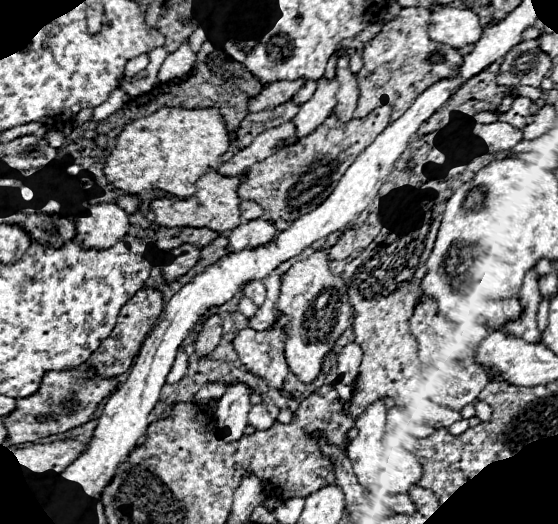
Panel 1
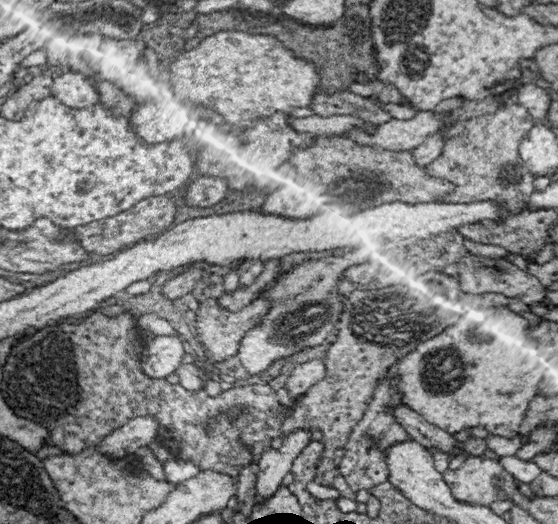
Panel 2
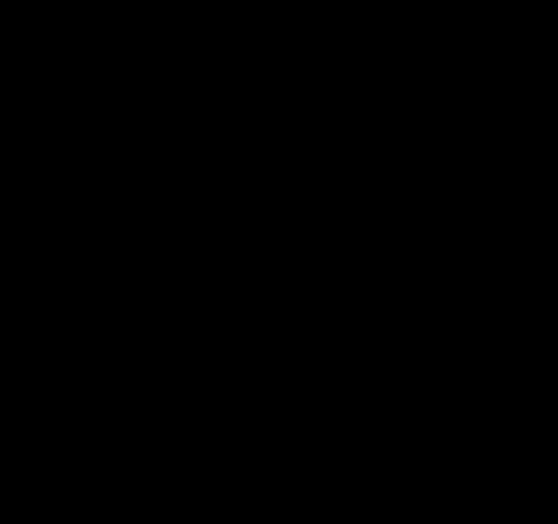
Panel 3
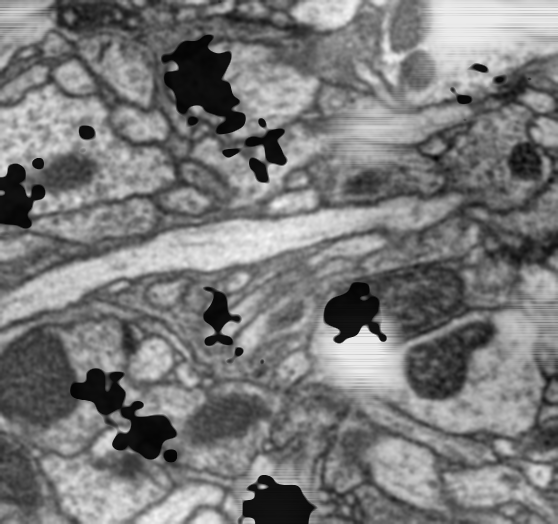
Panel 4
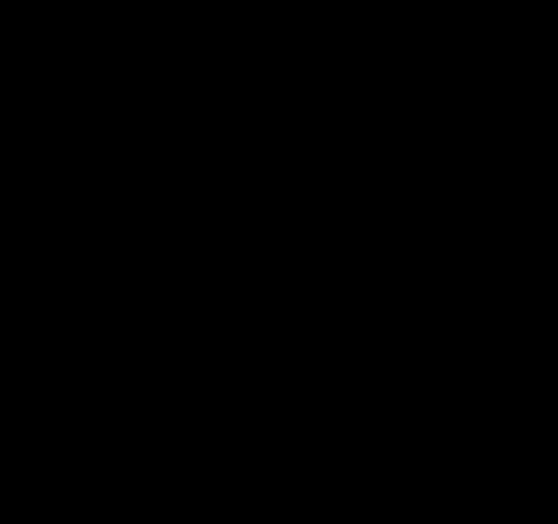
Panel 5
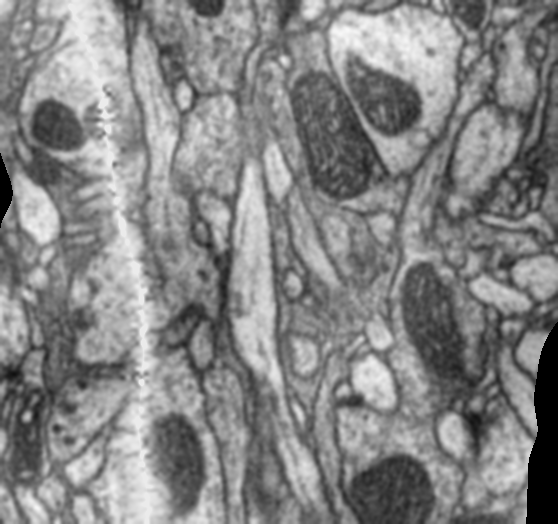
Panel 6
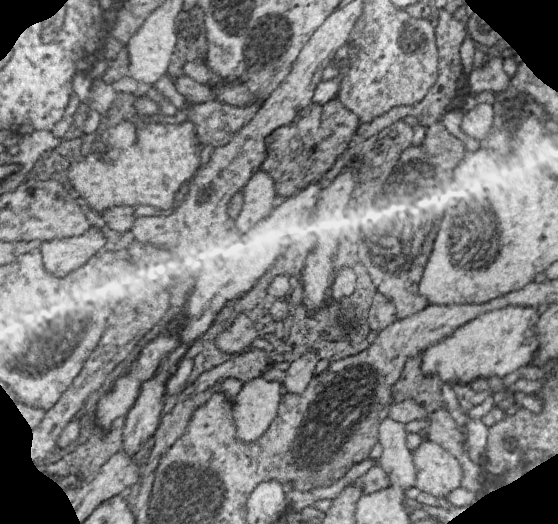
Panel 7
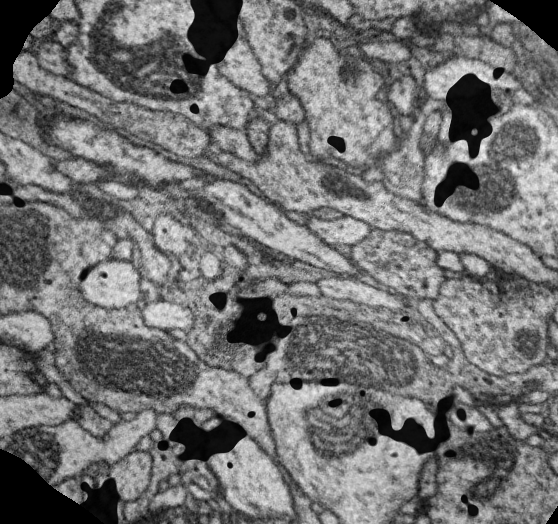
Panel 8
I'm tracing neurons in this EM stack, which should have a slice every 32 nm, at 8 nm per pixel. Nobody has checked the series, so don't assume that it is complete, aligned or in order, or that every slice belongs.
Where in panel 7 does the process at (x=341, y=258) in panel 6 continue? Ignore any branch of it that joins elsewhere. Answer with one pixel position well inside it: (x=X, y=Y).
(x=345, y=283)

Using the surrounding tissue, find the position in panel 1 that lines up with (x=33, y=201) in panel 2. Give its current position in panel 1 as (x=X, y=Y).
(x=30, y=364)

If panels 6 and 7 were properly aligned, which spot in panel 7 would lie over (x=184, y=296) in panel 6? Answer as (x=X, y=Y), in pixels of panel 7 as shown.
(x=178, y=232)

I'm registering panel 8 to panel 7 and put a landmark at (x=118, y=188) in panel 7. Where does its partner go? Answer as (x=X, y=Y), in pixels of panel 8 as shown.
(x=320, y=96)

